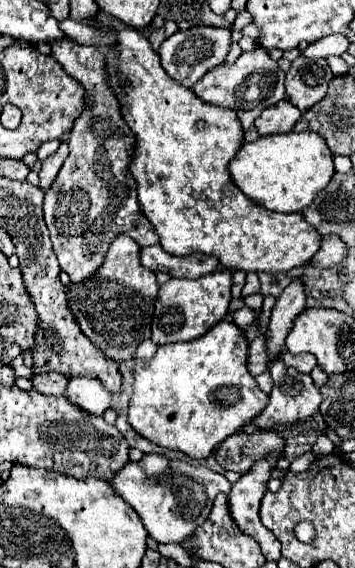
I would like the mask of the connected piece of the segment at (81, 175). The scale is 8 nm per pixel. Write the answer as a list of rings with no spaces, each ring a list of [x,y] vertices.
[[[64,37],[64,39],[52,43],[52,57],[64,67],[64,71],[68,75],[78,79],[86,89],[86,109],[76,119],[76,123],[70,131],[70,139],[68,139],[70,155],[64,161],[56,181],[46,191],[46,197],[44,197],[44,221],[50,231],[54,255],[58,257],[60,269],[64,273],[68,273],[72,285],[78,285],[78,283],[84,283],[86,279],[90,279],[94,275],[94,271],[98,271],[98,267],[104,263],[106,251],[116,235],[126,233],[140,247],[156,245],[158,235],[156,235],[152,223],[146,219],[146,215],[142,215],[142,209],[138,203],[138,191],[136,191],[138,185],[134,181],[134,175],[130,175],[130,171],[126,169],[126,163],[132,161],[136,139],[132,139],[134,131],[130,131],[130,127],[126,127],[126,123],[122,119],[118,93],[108,81],[106,51],[102,51],[100,47],[92,47],[92,45],[78,45],[72,39]]]

